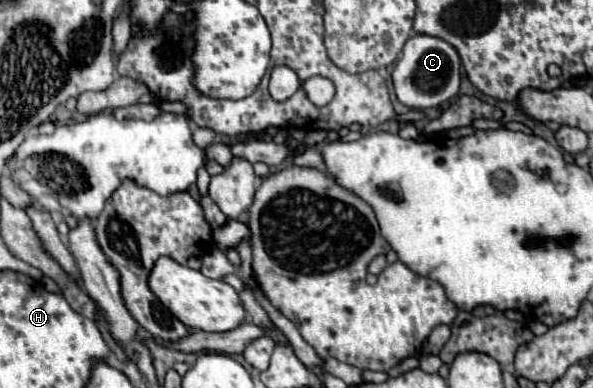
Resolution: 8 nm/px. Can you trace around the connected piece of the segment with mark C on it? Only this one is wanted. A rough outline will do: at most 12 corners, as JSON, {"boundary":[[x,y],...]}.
{"boundary":[[412,35],[392,71],[410,109],[436,107],[460,89],[458,51]]}

